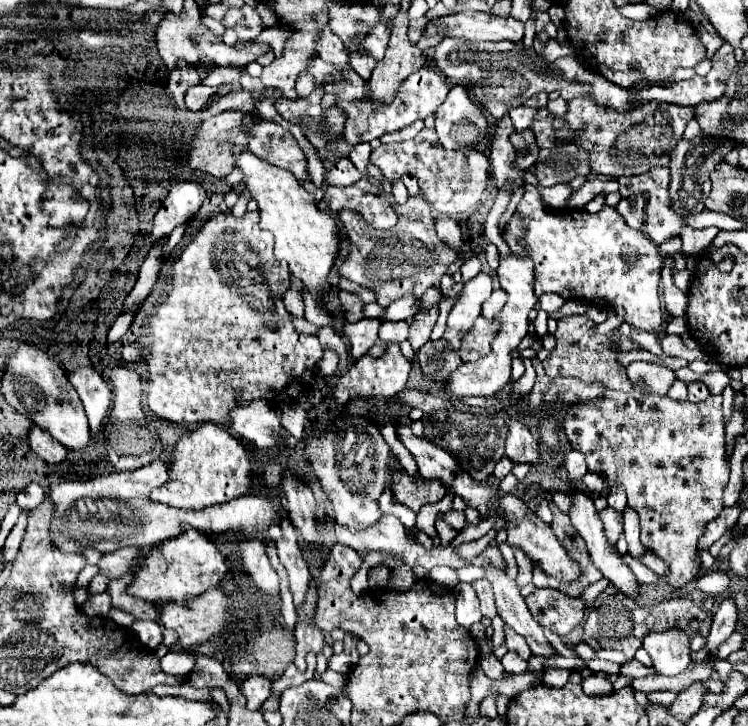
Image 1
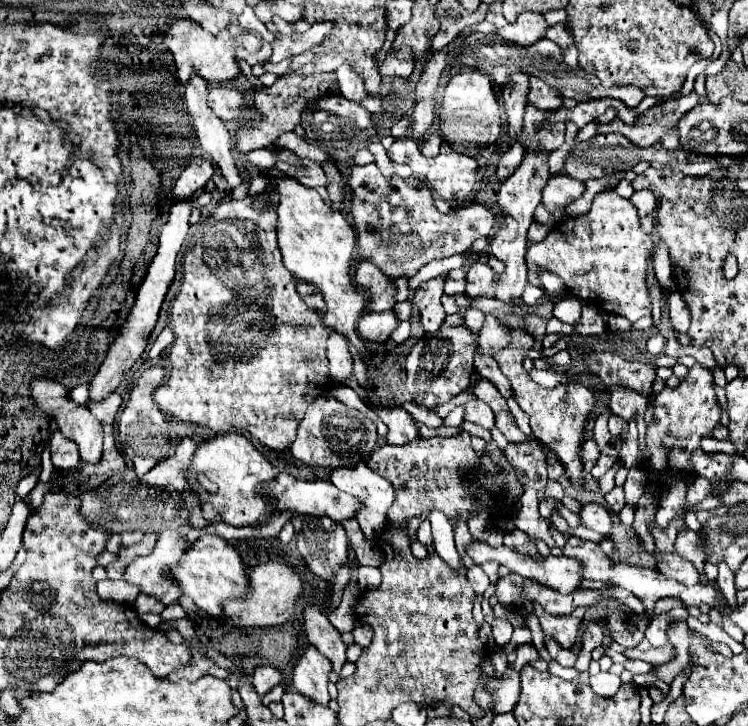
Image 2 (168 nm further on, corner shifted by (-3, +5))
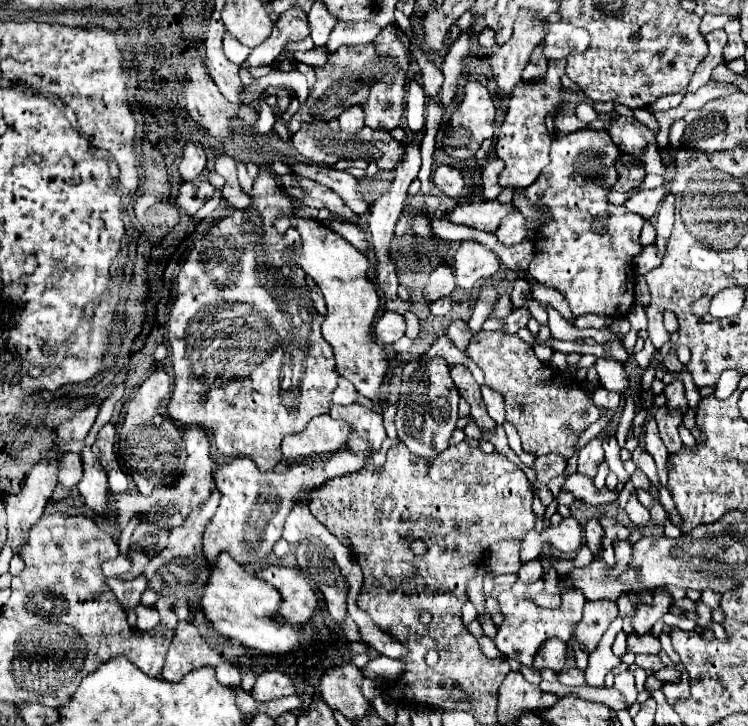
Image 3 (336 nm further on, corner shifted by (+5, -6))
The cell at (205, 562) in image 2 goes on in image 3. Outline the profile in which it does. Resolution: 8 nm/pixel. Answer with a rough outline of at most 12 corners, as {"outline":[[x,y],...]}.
{"outline":[[225,552],[201,598],[225,638],[291,656],[281,594]]}

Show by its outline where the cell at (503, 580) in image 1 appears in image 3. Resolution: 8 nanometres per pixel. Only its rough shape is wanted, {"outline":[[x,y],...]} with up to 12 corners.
{"outline":[[579,668],[559,672],[559,682],[567,686],[583,686],[585,672]]}

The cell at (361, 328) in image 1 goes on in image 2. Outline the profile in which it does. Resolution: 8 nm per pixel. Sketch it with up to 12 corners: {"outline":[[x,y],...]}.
{"outline":[[393,311],[365,313],[357,331],[363,341],[383,343],[397,327]]}

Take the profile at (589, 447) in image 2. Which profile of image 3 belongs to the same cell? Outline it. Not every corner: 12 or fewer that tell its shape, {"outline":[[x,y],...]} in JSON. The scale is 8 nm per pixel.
{"outline":[[603,438],[589,440],[579,452],[579,472],[591,478],[603,462]]}

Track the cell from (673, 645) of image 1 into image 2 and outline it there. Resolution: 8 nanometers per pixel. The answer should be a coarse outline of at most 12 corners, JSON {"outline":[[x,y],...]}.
{"outline":[[687,609],[655,615],[647,625],[651,647],[671,645],[667,631],[673,619],[685,619]]}

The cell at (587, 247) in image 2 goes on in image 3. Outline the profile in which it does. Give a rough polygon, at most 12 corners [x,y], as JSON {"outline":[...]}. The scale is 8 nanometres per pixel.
{"outline":[[607,130],[557,136],[513,202],[545,206],[529,274],[573,318],[627,316],[645,218],[607,202]]}

